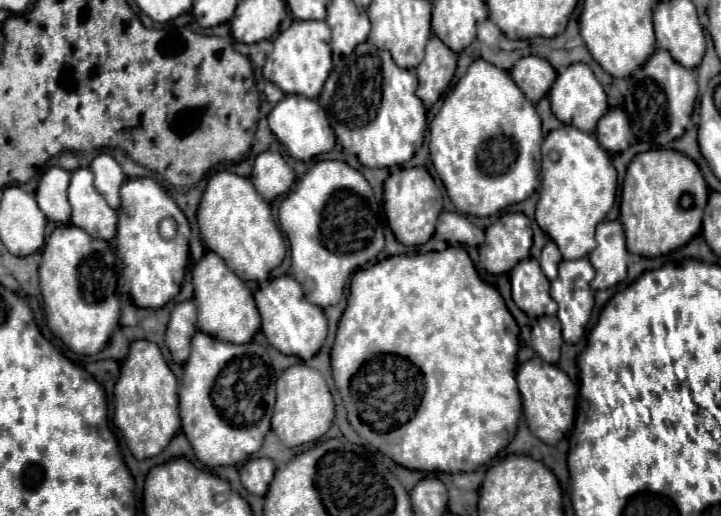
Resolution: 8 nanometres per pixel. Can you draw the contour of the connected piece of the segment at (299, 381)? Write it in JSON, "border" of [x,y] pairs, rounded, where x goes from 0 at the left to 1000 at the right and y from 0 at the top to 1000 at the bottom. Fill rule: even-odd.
{"border":[[[408,705],[397,713],[383,736],[383,787],[377,802],[377,833],[388,845],[394,864],[408,868],[447,849],[458,833],[460,814],[463,771],[455,756],[449,729],[424,705]]]}

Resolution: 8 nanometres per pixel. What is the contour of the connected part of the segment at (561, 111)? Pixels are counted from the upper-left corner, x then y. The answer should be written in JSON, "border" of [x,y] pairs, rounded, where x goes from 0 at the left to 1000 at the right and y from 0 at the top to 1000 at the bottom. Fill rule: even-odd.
{"border":[[[791,124],[785,136],[779,136],[771,151],[771,159],[763,171],[763,202],[766,202],[766,217],[768,225],[782,236],[791,240],[807,256],[824,256],[824,244],[829,240],[829,233],[835,229],[835,221],[840,221],[843,213],[843,198],[840,198],[840,178],[835,171],[835,163],[827,155],[824,140],[813,128],[813,124]]]}

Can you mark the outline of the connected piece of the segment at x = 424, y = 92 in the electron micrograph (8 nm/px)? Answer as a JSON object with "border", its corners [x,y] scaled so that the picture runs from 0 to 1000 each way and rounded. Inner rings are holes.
{"border":[[[599,70],[591,85],[591,109],[577,132],[580,143],[580,190],[596,209],[605,194],[610,194],[613,178],[621,171],[630,140],[632,140],[632,105],[605,70]]]}

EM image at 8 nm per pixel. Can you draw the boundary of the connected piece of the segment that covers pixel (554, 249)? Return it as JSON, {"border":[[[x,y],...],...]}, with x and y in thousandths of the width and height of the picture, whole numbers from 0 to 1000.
{"border":[[[760,469],[752,484],[752,500],[749,500],[749,516],[752,527],[760,535],[760,543],[768,543],[774,535],[774,512],[779,508],[779,492],[774,484],[774,477],[768,469]]]}

